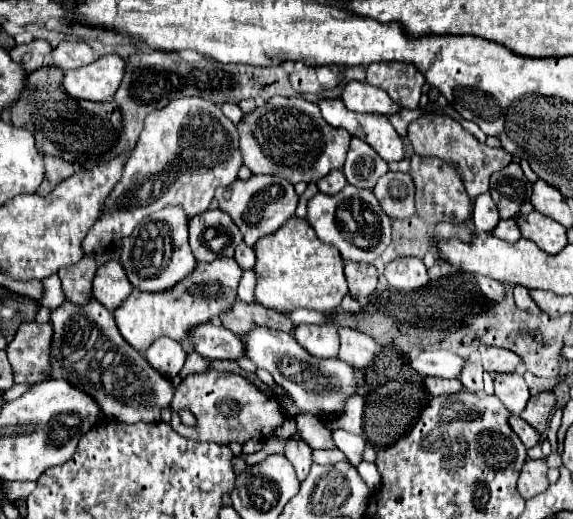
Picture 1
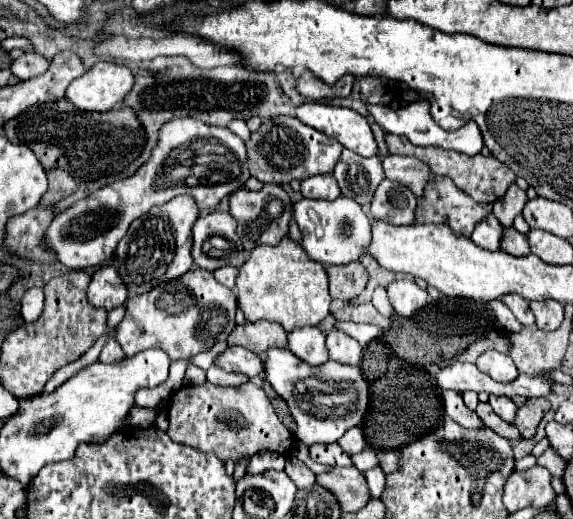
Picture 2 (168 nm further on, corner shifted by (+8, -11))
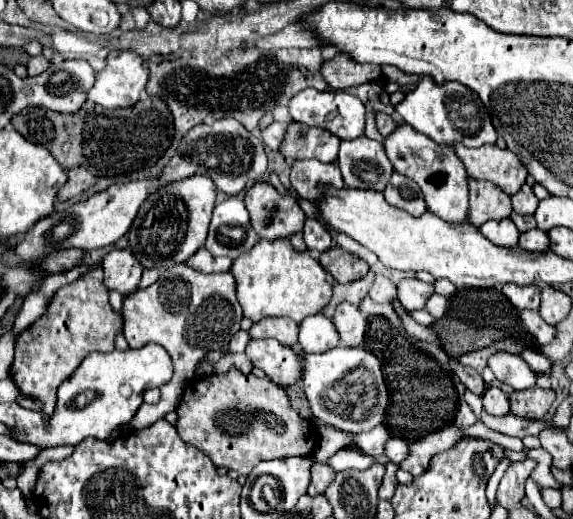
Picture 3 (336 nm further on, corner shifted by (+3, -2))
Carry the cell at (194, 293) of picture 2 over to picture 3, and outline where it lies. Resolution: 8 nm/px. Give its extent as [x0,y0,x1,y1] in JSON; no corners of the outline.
[122,265,242,429]

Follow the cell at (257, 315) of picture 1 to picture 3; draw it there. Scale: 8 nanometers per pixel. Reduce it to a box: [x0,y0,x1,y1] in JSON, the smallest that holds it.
[250,319,298,347]

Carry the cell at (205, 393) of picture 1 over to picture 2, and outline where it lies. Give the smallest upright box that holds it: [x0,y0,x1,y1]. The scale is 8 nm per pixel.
[167,382,295,462]

